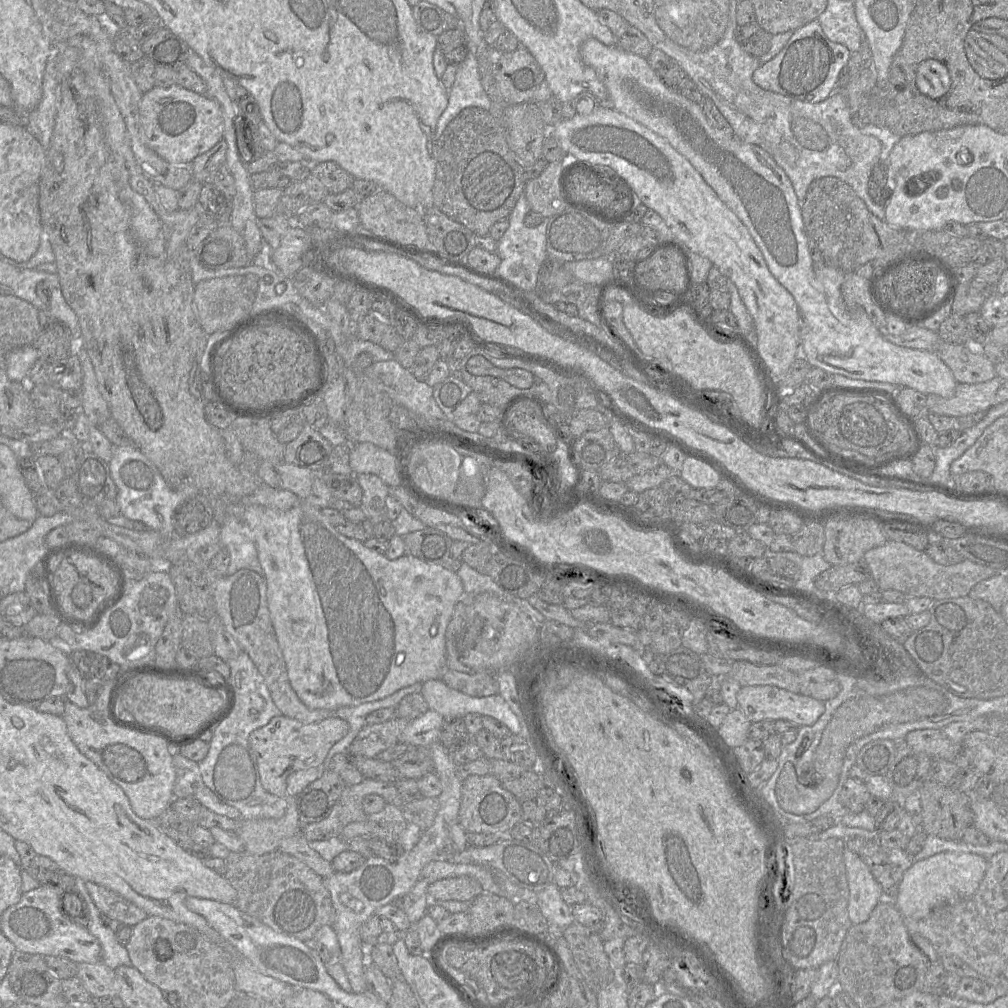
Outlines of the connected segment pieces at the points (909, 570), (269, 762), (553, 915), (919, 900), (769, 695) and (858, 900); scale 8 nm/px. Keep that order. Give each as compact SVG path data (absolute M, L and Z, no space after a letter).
M893 540L868 550L863 559L869 566L872 579L881 591L892 589L902 592L906 597L927 597L932 600L968 596L977 583L997 574L995 569L968 559L953 565L941 565L929 557L925 551Z
M279 715L273 717L265 726L254 730L249 736L249 743L256 757L263 788L286 801L294 797L287 792L288 776L301 770L322 768L329 750L347 734L348 729L348 723L335 715L314 723L302 723Z
M554 883L537 893L537 906L550 926L565 929L575 921L572 907L564 902L561 889Z
M940 852L914 861L898 884L896 907L903 917L919 918L936 907L966 900L978 889L987 867L988 859L969 852Z
M772 685L741 687L737 703L751 723L787 720L799 726L811 726L825 710L822 701Z
M844 842L844 863L849 887L848 915L852 924L868 920L873 909L882 901L882 888L872 875L867 864L855 852L849 850Z

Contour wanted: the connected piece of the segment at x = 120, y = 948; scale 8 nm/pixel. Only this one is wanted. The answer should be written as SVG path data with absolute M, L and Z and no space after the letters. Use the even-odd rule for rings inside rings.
M87 893L85 900L90 911L87 928L101 945L101 961L113 970L119 966L132 966L126 947L118 941L116 933L103 923L102 913Z

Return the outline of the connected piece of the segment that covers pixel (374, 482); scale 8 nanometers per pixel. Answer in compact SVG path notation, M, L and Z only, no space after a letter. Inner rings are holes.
M374 474L356 475L356 479L362 489L360 507L366 515L366 519L388 520L385 501L389 495L389 487Z

